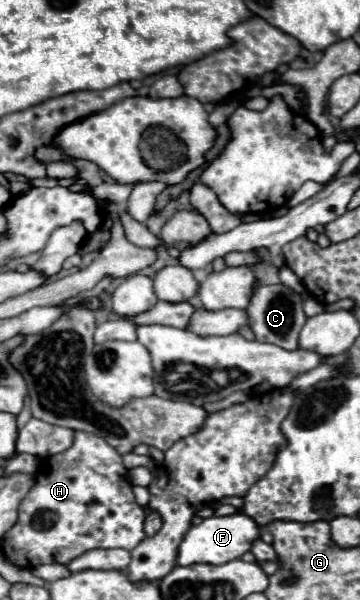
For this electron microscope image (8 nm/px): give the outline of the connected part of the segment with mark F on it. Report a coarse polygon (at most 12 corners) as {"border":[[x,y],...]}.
{"border":[[244,512],[194,524],[176,564],[226,564],[246,554],[260,526]]}

